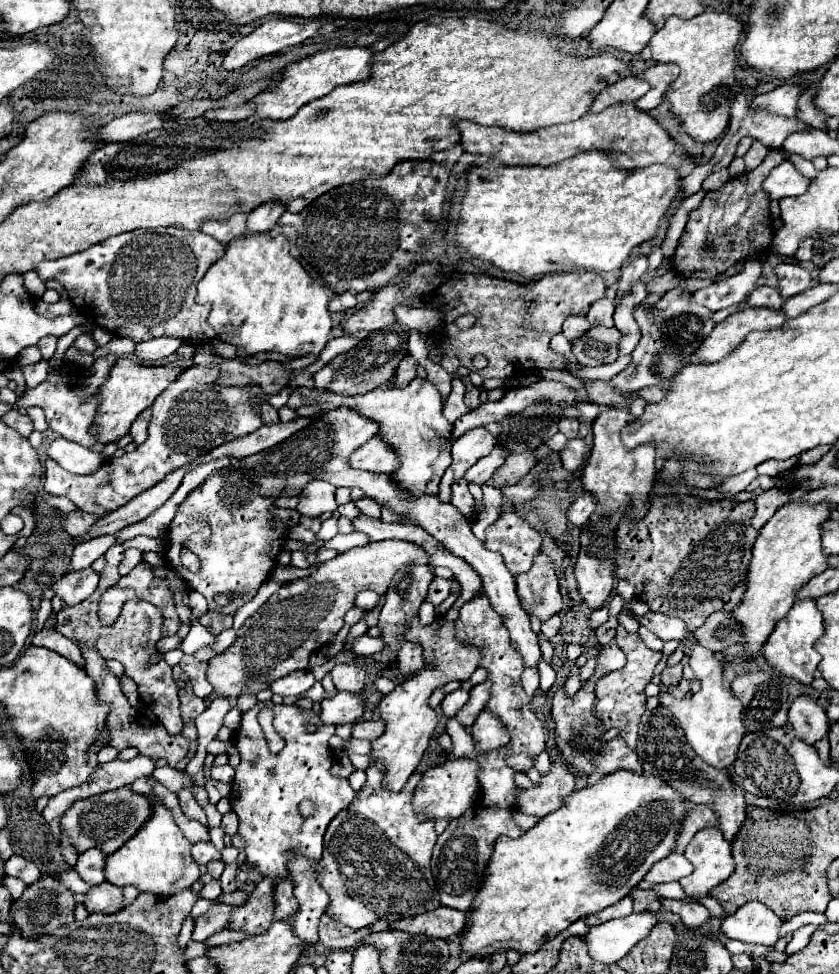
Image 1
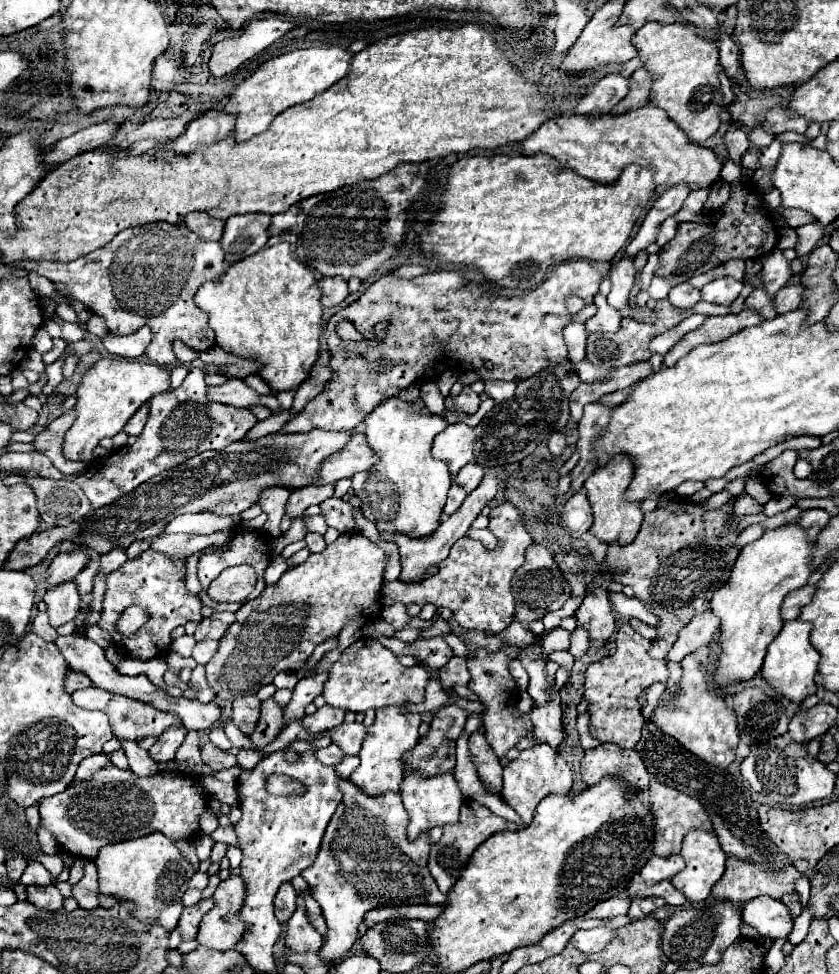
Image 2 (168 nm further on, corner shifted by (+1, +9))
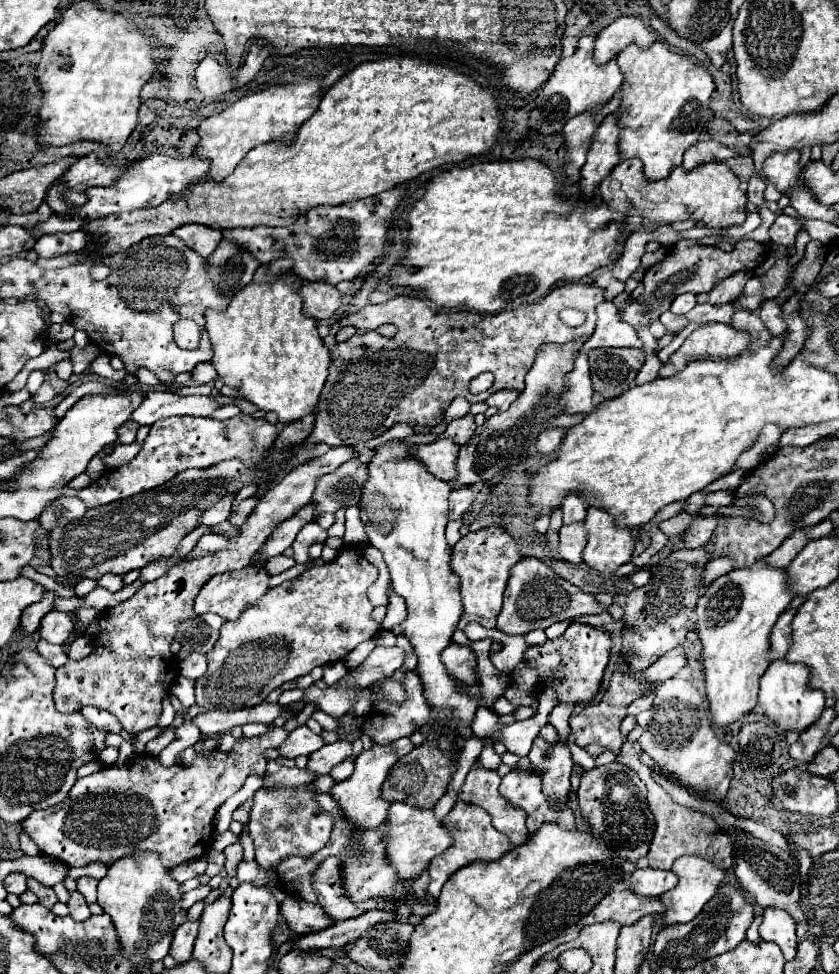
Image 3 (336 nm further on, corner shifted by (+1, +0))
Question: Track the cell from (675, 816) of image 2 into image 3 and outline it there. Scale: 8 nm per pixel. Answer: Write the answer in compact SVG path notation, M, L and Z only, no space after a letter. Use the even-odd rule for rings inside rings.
M626 741L616 760L629 766L631 770L637 770L641 780L645 780L647 784L647 806L651 810L651 814L655 816L655 834L649 846L649 866L651 868L659 868L659 870L671 870L675 858L683 856L683 854L695 854L701 858L707 858L709 862L713 862L715 866L719 866L721 870L729 870L733 866L733 846L731 846L731 838L727 838L727 834L723 834L717 826L717 822L697 810L691 810L687 806L681 806L677 802L671 800L671 796L653 780L651 770L647 766L643 766L640 761L640 753L642 748L638 742L630 743Z

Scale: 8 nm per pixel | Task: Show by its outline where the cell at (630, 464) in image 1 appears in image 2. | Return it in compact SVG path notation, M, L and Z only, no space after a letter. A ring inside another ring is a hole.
M617 455L615 459L611 459L605 467L601 469L595 469L593 475L587 477L585 481L585 491L587 491L587 499L593 507L593 525L591 525L591 533L611 545L611 543L619 543L619 545L627 545L631 543L639 529L641 529L641 523L643 523L643 513L641 513L641 507L639 503L629 503L623 499L623 493L625 489L629 487L633 479L633 463L629 457L623 457L623 455Z

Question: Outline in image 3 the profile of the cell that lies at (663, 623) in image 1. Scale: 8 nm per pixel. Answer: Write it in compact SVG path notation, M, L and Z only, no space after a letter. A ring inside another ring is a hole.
M523 558L511 570L511 578L505 590L505 602L497 620L497 630L505 634L527 634L535 628L545 630L561 620L603 612L607 612L607 608L593 594L585 594L577 586L565 582L543 560Z

